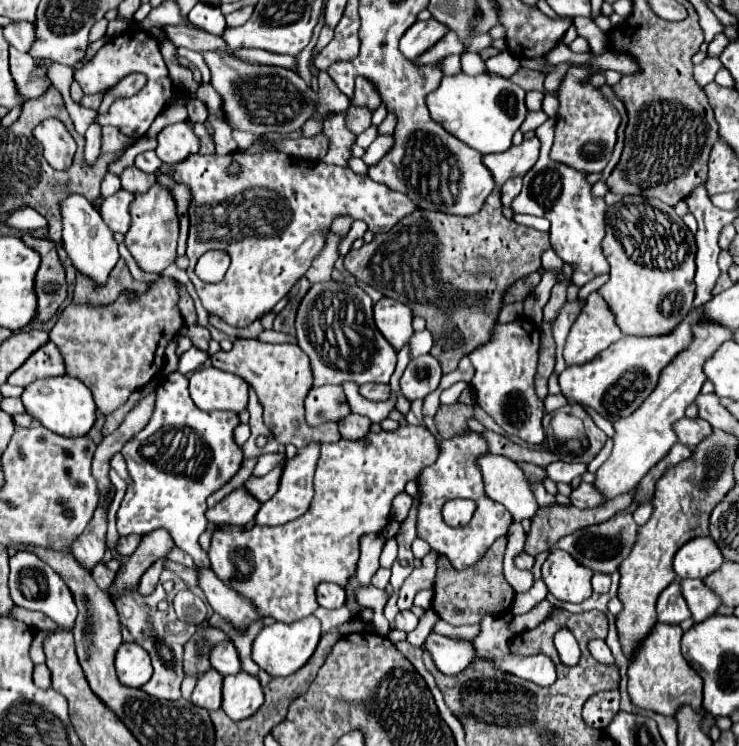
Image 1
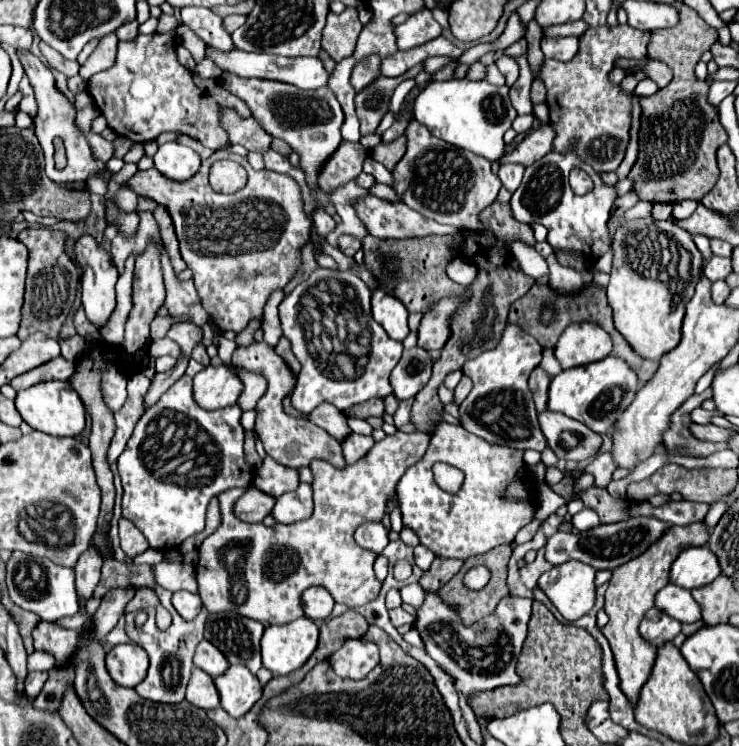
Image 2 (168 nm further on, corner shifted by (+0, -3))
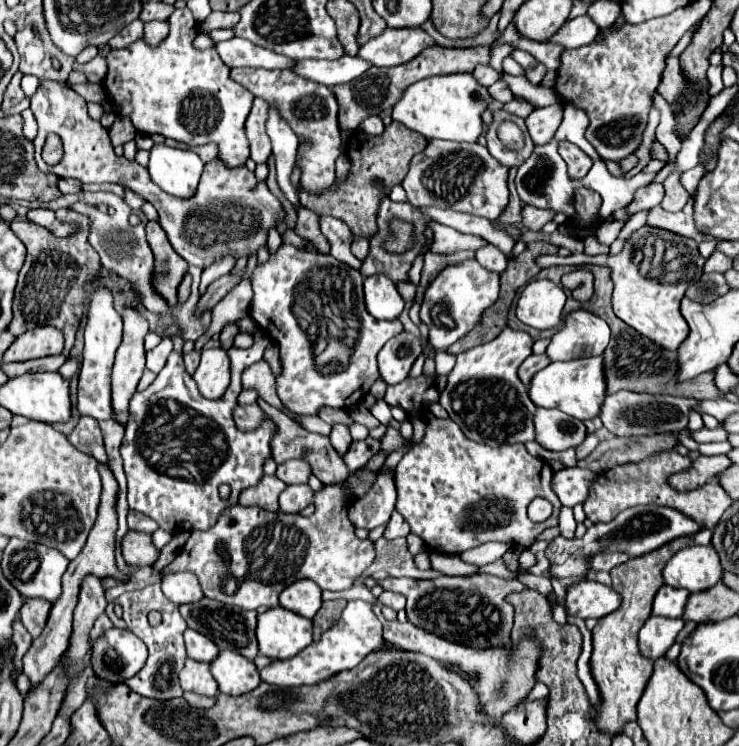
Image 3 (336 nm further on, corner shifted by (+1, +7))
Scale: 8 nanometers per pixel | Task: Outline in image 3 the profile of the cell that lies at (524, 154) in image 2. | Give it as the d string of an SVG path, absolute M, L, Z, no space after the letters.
M545 106L545 108L535 108L529 118L527 118L527 128L533 128L533 144L543 146L549 140L553 140L559 124L563 118L563 106Z

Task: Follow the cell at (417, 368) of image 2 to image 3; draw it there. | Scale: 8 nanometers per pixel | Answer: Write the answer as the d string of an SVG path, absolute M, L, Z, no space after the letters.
M409 332L397 334L395 338L391 338L383 346L383 350L377 356L381 378L389 386L403 382L409 376L411 366L415 364L415 360L419 356L421 356L421 340L419 340L419 336L409 334Z

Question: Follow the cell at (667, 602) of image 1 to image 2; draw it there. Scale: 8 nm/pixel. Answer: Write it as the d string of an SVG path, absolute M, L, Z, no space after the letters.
M650 608L640 622L640 636L652 644L654 648L664 646L666 642L672 642L680 634L680 622L674 618L668 618L666 614L660 614L660 610Z

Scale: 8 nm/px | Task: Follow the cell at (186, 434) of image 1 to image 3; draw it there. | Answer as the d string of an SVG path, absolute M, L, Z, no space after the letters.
M257 330L253 334L255 344L247 350L237 350L231 348L229 350L229 358L231 358L231 384L227 388L227 392L219 398L219 400L207 400L199 394L195 380L191 378L191 374L185 370L183 364L183 356L177 352L171 352L165 368L157 374L155 382L143 390L143 392L135 392L131 402L129 402L129 420L125 426L125 436L123 436L123 444L121 444L121 458L123 458L123 466L125 466L125 476L127 476L127 486L129 486L129 508L137 510L149 518L153 518L155 522L159 522L159 528L169 530L171 534L183 532L183 530L207 530L211 528L221 510L229 504L223 502L219 498L217 488L221 484L231 484L231 488L235 490L235 500L243 488L255 486L261 476L263 476L263 462L265 458L271 454L271 438L273 438L273 422L265 420L255 432L239 432L235 422L233 422L233 408L237 406L237 396L243 390L241 388L241 372L255 364L257 360L263 358L263 352L269 344L267 336Z

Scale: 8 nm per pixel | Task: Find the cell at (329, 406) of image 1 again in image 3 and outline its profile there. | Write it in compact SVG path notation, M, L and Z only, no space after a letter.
M333 424L333 430L329 434L333 448L343 456L351 444L351 434L349 434L349 426L345 424Z

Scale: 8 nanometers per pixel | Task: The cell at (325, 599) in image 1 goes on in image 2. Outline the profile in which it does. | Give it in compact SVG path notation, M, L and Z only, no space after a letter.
M312 586L302 592L302 608L304 616L308 616L314 622L322 622L330 616L334 606L334 598L328 594L328 590L320 586Z

